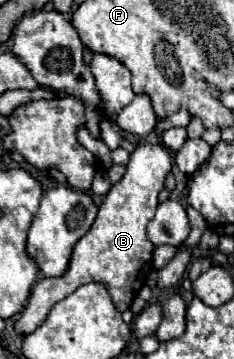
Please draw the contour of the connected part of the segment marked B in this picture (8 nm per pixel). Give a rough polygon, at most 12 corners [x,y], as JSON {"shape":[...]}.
{"shape":[[186,128],[136,146],[124,178],[60,278],[40,280],[16,320],[34,332],[78,286],[118,312],[152,272],[146,224]]}

